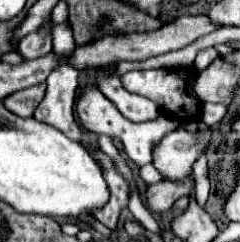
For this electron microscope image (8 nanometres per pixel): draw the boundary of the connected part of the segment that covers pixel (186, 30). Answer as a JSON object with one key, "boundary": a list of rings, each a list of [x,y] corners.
{"boundary":[[[179,16],[175,22],[161,26],[159,30],[153,32],[145,32],[145,34],[127,34],[125,38],[111,38],[111,36],[103,36],[99,38],[99,42],[87,44],[87,46],[79,46],[73,52],[71,62],[81,70],[85,66],[91,68],[99,68],[99,66],[107,66],[109,62],[119,62],[119,60],[145,60],[149,56],[157,56],[157,54],[165,54],[165,52],[173,52],[179,50],[183,46],[187,46],[191,40],[209,34],[211,30],[215,30],[217,26],[213,26],[209,22],[209,18],[205,16]]]}

